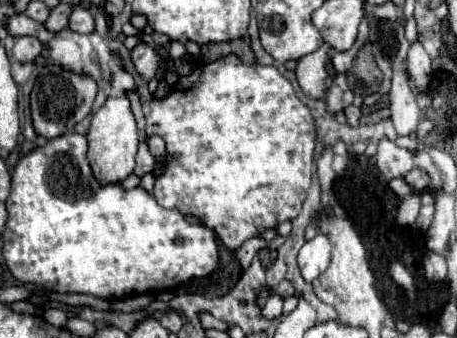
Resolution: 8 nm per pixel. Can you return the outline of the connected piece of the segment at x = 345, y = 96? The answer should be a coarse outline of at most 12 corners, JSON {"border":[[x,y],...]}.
{"border":[[335,76],[325,94],[329,112],[337,114],[353,102],[345,76]]}

